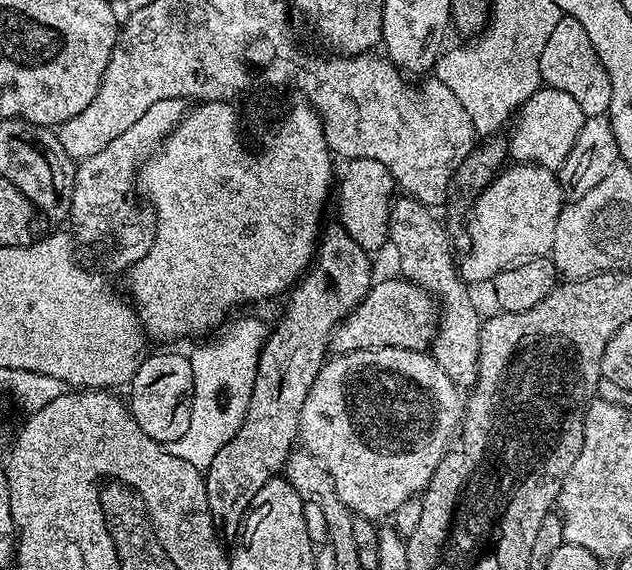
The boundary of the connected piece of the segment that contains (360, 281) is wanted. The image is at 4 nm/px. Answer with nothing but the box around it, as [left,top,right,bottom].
[205,226,371,514]

